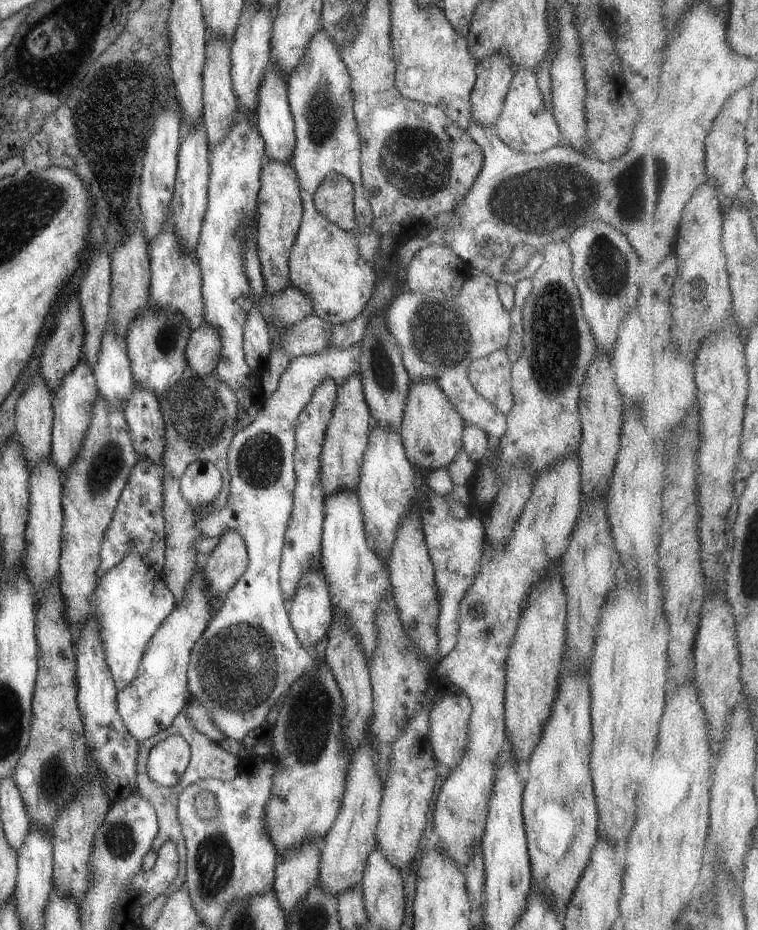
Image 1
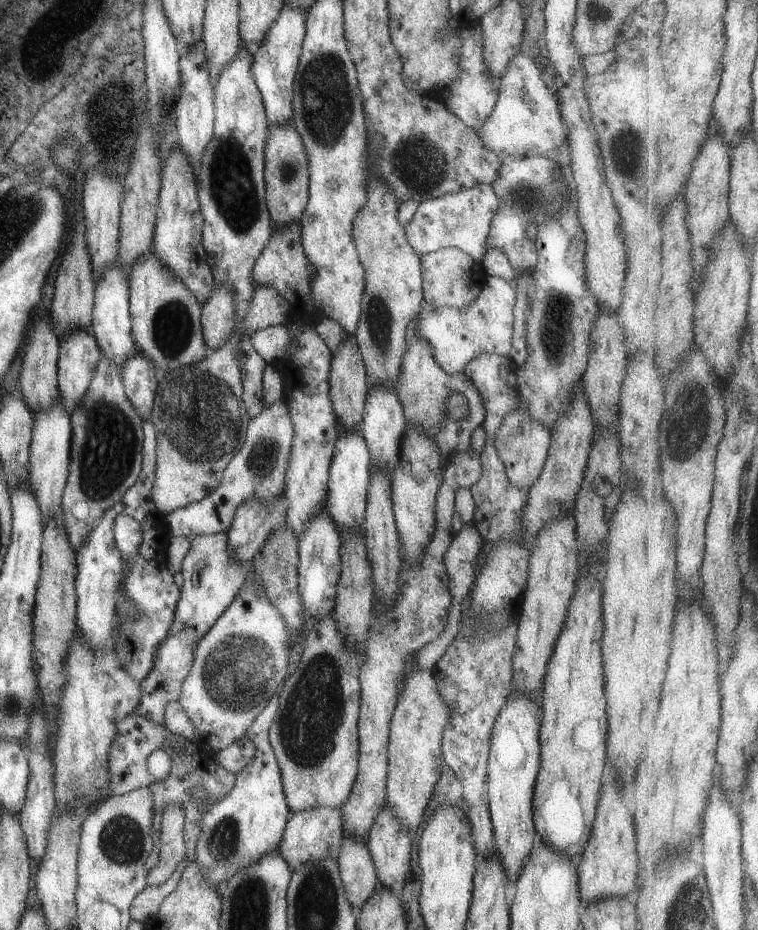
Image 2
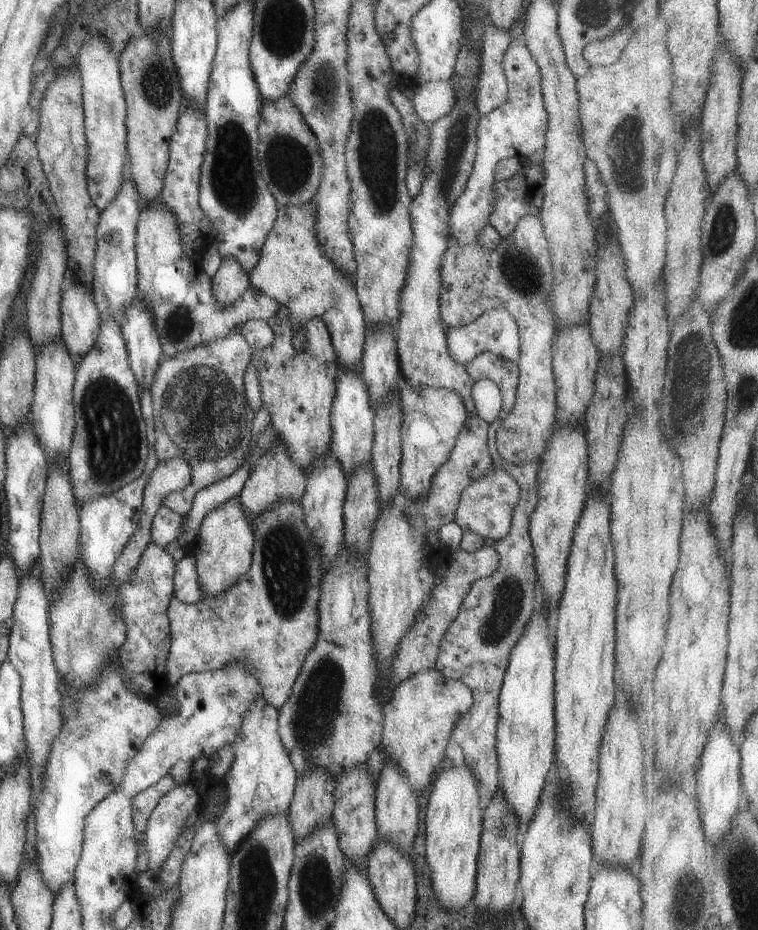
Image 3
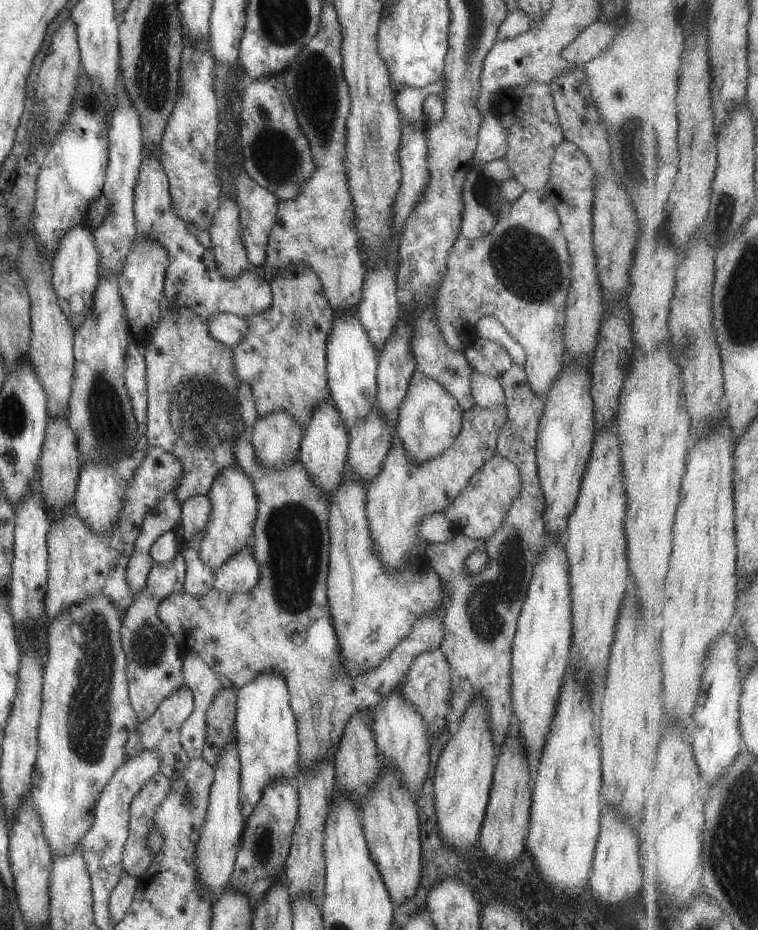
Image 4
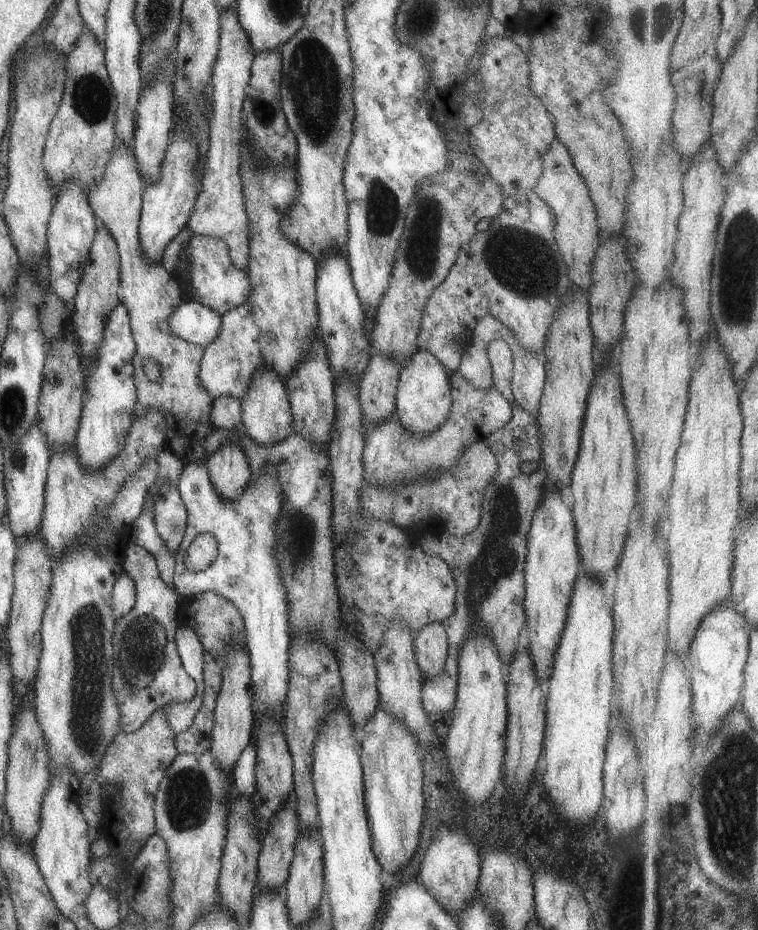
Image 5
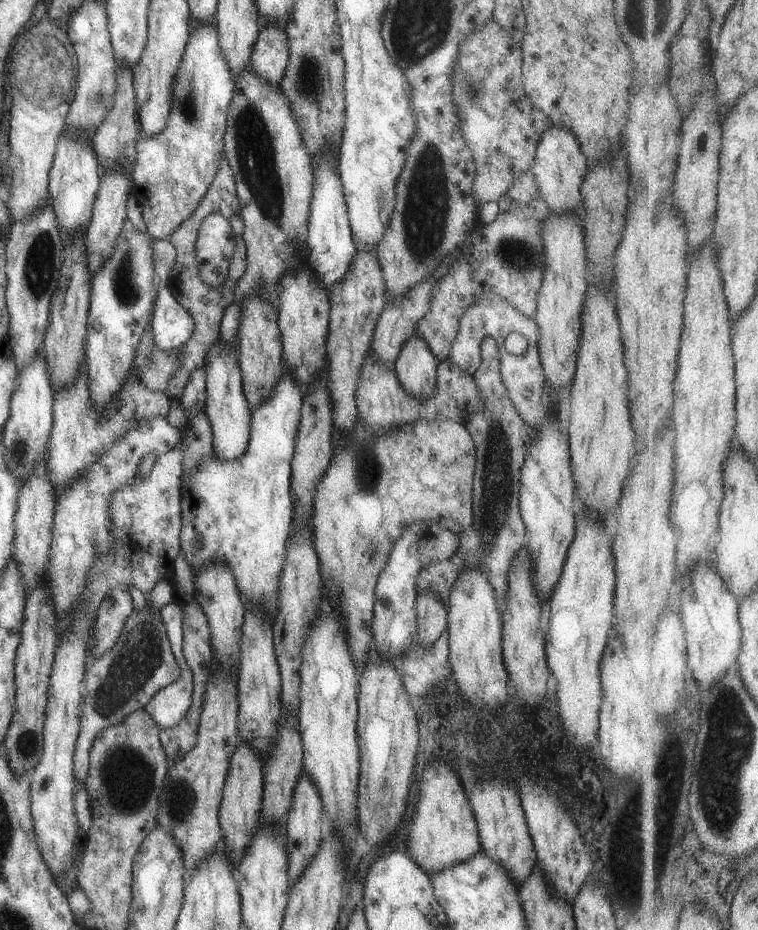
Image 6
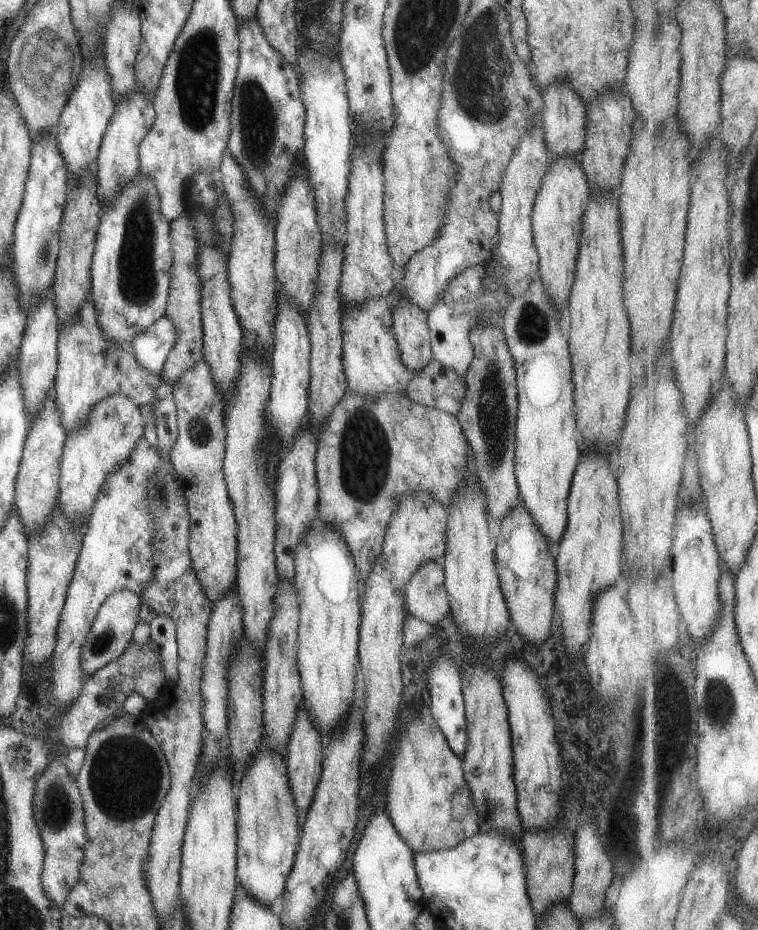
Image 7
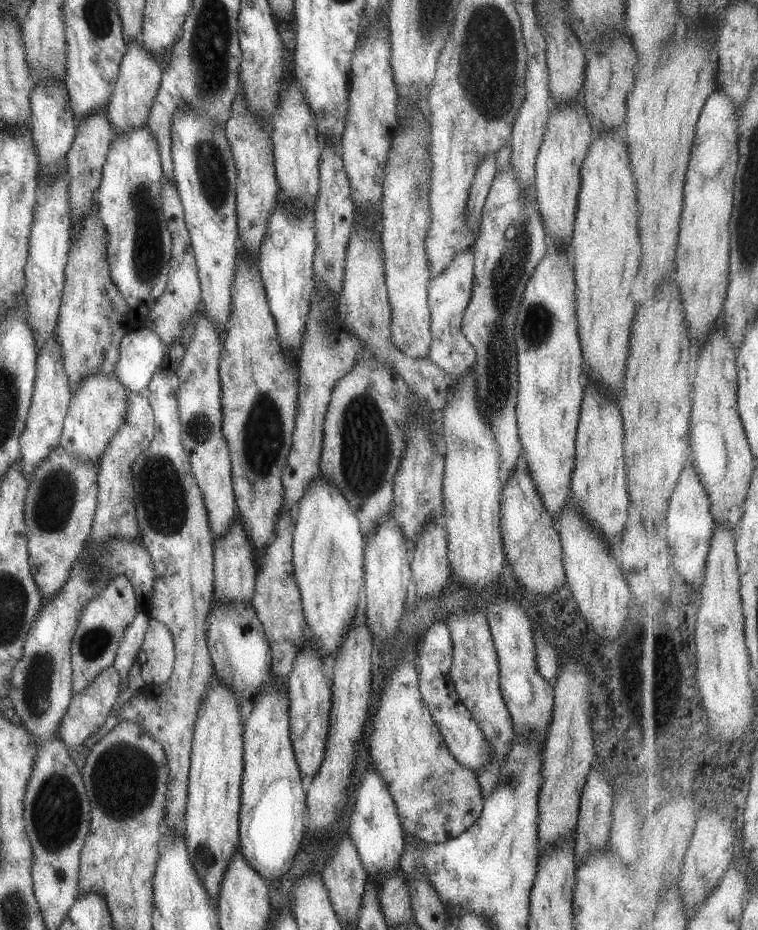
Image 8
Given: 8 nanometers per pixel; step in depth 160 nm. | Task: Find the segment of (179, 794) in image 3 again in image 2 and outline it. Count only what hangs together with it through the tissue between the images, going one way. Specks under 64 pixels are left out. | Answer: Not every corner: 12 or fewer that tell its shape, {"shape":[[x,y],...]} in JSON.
{"shape":[[179,803],[162,810],[160,853],[146,884],[163,884],[187,846]]}

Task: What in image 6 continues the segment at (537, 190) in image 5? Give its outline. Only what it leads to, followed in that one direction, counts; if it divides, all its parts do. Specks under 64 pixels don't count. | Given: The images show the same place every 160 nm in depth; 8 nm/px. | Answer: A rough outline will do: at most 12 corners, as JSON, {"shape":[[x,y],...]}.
{"shape":[[553,124],[529,170],[553,215],[582,204],[588,171],[576,136]]}

